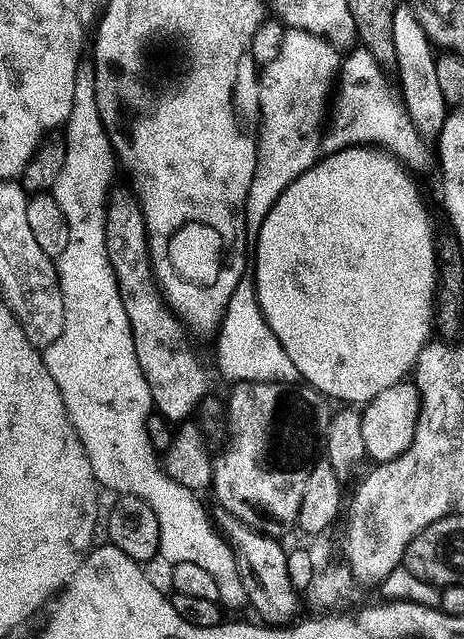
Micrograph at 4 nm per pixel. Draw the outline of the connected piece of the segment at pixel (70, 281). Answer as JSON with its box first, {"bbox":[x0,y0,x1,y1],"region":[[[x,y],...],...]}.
{"bbox":[42,61,247,608],"region":[[[87,61],[80,62],[77,69],[73,85],[73,109],[65,124],[65,138],[65,166],[53,188],[57,205],[61,205],[65,221],[69,221],[69,245],[65,245],[65,253],[57,257],[59,284],[65,305],[65,329],[61,329],[61,337],[57,337],[57,341],[53,341],[53,345],[42,352],[49,377],[53,377],[53,381],[57,381],[61,389],[61,401],[65,401],[65,409],[77,429],[77,437],[81,437],[83,448],[89,457],[89,465],[93,465],[95,481],[100,488],[107,490],[108,487],[111,491],[120,491],[120,496],[145,501],[145,505],[149,505],[149,509],[153,509],[157,517],[159,555],[167,558],[171,565],[190,561],[192,565],[207,570],[213,576],[213,581],[217,581],[219,603],[224,608],[244,606],[247,603],[247,594],[234,551],[216,531],[212,516],[209,511],[207,515],[202,501],[199,500],[202,498],[196,492],[185,489],[185,485],[177,485],[177,481],[167,476],[164,464],[151,447],[149,434],[146,433],[146,421],[153,412],[151,390],[145,381],[145,373],[141,373],[141,365],[137,363],[137,349],[133,345],[129,317],[125,313],[119,282],[113,273],[105,241],[107,204],[113,190],[111,182],[115,179],[115,167],[117,171],[117,156],[111,148],[111,138],[107,135],[101,113],[97,109],[95,68]]]}

